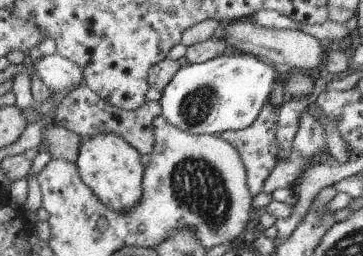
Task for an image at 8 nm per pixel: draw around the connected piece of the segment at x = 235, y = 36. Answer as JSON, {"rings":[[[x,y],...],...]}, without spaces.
{"rings":[[[250,18],[240,19],[221,25],[217,33],[226,40],[231,52],[253,53],[270,64],[280,66],[282,72],[301,70],[316,73],[316,68],[324,62],[327,56],[326,48],[319,43],[317,38],[304,34],[296,29],[269,29],[255,24]]]}

